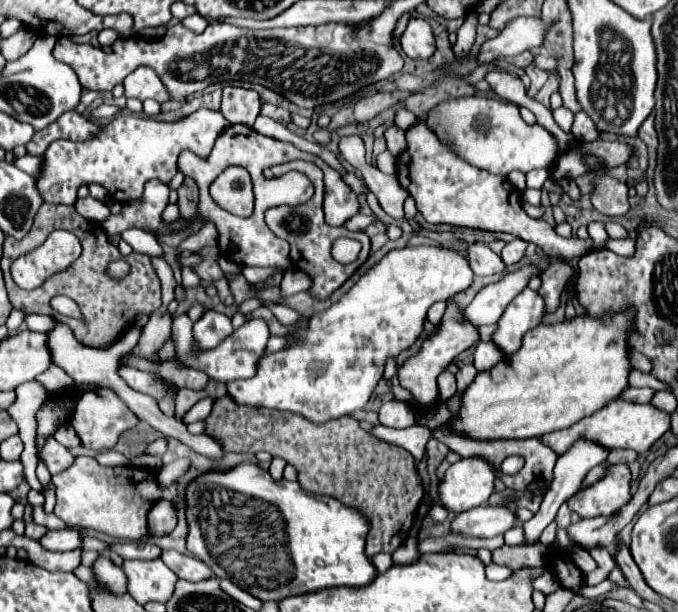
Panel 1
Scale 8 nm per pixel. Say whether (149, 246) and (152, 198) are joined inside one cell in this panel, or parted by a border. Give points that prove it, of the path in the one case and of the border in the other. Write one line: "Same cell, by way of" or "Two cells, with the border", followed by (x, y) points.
Two cells, with the border (120, 235), (127, 229), (137, 228), (151, 233), (151, 235), (157, 238)

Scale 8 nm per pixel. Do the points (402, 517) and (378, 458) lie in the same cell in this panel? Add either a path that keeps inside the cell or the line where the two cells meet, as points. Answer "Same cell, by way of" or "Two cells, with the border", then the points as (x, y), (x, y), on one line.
Same cell, by way of (400, 506)

